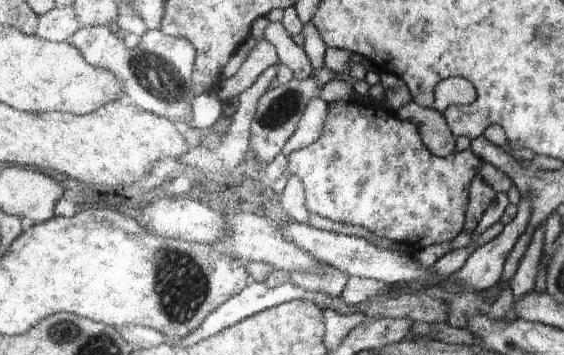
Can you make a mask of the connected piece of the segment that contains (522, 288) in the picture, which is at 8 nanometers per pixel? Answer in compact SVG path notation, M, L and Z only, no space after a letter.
M544 225L537 226L521 258L518 270L510 282L513 299L522 300L528 293L535 291L536 279L541 266L544 246Z

